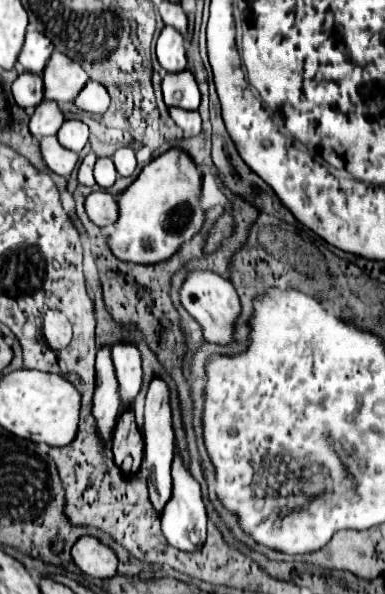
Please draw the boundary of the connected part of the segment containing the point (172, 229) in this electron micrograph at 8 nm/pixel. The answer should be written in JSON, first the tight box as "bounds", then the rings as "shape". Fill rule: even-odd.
{"bounds":[85,148,205,264],"shape":[[[171,148],[141,170],[137,180],[117,196],[119,204],[107,190],[97,190],[87,196],[85,210],[91,222],[101,226],[103,234],[109,236],[109,246],[117,258],[137,264],[157,264],[173,256],[185,240],[191,240],[201,232],[205,222],[205,210],[201,210],[201,188],[203,178],[195,160],[179,148]]]}

